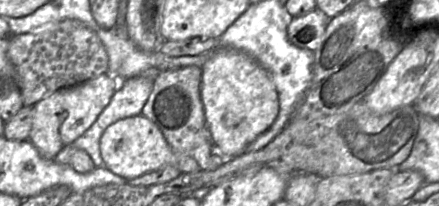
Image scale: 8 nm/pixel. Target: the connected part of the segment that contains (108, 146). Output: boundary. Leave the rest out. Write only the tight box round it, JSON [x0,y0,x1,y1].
[100,114,200,180]

